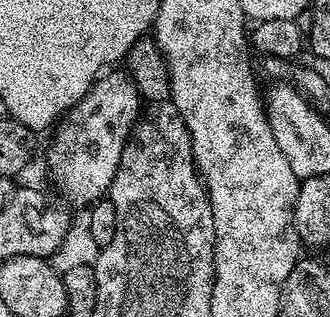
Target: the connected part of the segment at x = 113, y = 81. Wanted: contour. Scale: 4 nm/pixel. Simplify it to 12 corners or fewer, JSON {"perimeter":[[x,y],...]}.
{"perimeter":[[101,75],[51,133],[48,172],[69,205],[107,197],[140,91]]}

